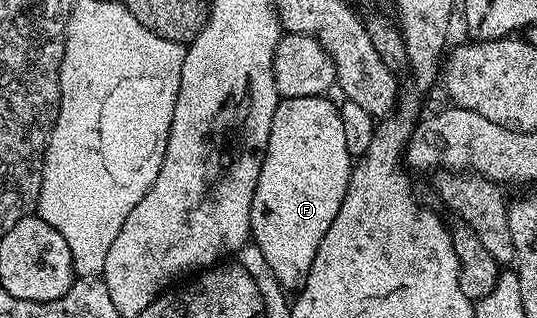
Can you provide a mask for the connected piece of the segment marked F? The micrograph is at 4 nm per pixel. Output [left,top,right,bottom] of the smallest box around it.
[251,96,353,291]

